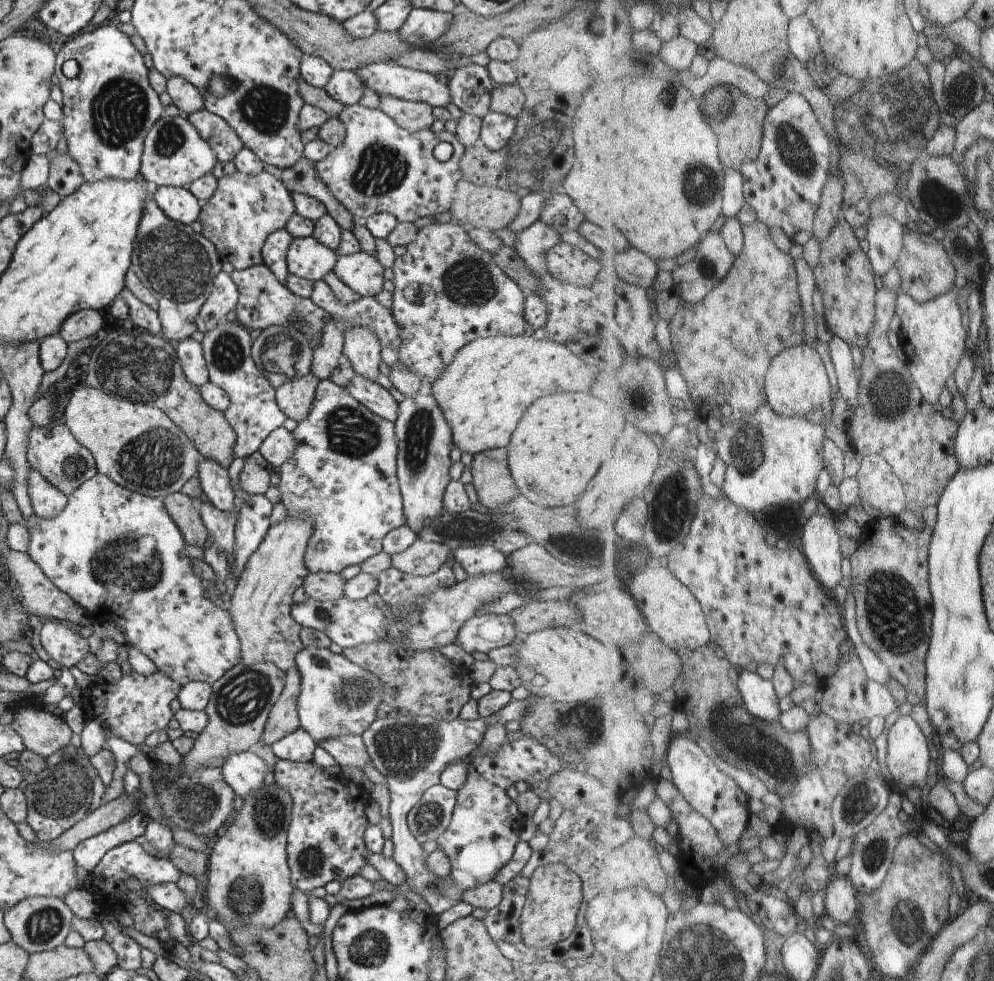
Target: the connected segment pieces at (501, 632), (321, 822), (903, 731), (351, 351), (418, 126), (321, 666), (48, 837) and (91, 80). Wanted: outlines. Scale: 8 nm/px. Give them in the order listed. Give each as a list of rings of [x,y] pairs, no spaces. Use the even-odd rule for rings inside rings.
[[[484,614],[470,618],[458,632],[455,644],[466,653],[488,652],[513,644],[517,636],[509,614]]]
[[[281,759],[274,768],[276,784],[288,790],[292,798],[286,848],[291,884],[306,894],[333,880],[342,883],[358,875],[362,866],[369,864],[371,854],[364,842],[364,832],[370,825],[365,814],[365,791],[343,776],[328,776],[322,769],[313,761],[296,763]]]
[[[914,716],[900,717],[889,734],[887,758],[889,771],[897,783],[925,786],[932,772],[933,749],[932,742],[928,742],[928,736]]]
[[[351,328],[344,334],[343,354],[348,357],[356,374],[378,382],[382,349],[378,336],[366,328]]]
[[[382,94],[379,108],[406,131],[430,129],[435,120],[433,108],[421,101],[408,101]]]
[[[303,648],[296,656],[297,670],[302,676],[300,696],[297,700],[297,714],[300,727],[306,730],[316,744],[322,740],[332,740],[349,734],[361,735],[377,719],[377,709],[381,705],[384,687],[378,676],[350,662],[343,654],[334,654],[328,648]]]
[[[71,744],[63,750],[54,752],[52,756],[46,756],[44,770],[28,779],[28,783],[21,782],[20,787],[27,799],[27,818],[25,822],[34,831],[37,841],[50,842],[55,840],[72,828],[74,824],[78,824],[80,820],[88,816],[87,812],[93,799],[93,779],[96,776],[98,776],[98,770],[92,767],[90,756],[85,753],[82,746],[76,748]]]
[[[115,19],[103,26],[83,30],[60,48],[55,74],[64,95],[61,108],[68,154],[76,160],[85,182],[140,177],[146,136],[161,119],[164,108],[150,85],[144,56],[136,50],[130,36],[118,28]],[[68,59],[74,59],[80,65],[80,73],[75,78],[66,78],[63,74],[62,66]]]

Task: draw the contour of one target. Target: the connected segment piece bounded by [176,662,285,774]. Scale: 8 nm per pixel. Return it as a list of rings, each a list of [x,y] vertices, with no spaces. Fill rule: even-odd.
[[[240,662],[237,666],[228,670],[222,678],[216,680],[211,685],[212,696],[210,696],[209,704],[205,709],[208,716],[208,726],[200,732],[200,736],[195,740],[192,750],[183,757],[182,768],[176,767],[177,771],[183,774],[190,774],[192,770],[200,770],[200,768],[221,768],[225,758],[230,756],[230,754],[253,750],[254,746],[260,744],[271,709],[282,693],[284,679],[285,672],[280,670],[276,664],[253,662],[245,664]]]

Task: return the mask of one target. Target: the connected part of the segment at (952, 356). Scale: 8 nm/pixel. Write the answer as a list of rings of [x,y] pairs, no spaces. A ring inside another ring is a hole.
[[[957,290],[929,302],[919,302],[907,293],[899,298],[898,315],[903,319],[901,335],[907,336],[904,350],[909,356],[908,362],[914,378],[930,403],[940,403],[948,380],[957,377],[956,372],[968,352],[968,338],[971,338],[971,332],[964,324],[960,298]]]

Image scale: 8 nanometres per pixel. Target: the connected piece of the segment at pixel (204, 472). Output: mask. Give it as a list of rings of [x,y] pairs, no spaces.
[[[202,458],[197,476],[201,490],[216,509],[224,513],[234,510],[234,487],[227,468],[216,464],[214,460]]]

